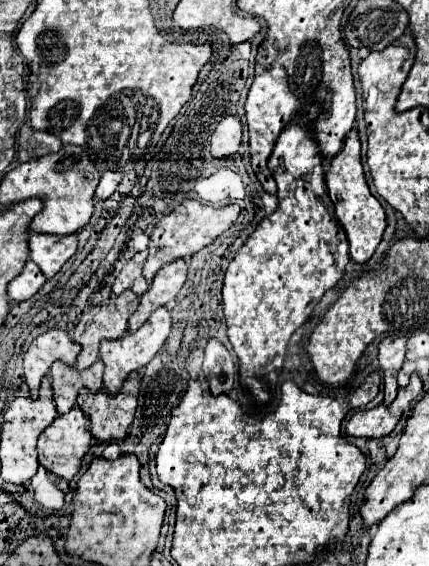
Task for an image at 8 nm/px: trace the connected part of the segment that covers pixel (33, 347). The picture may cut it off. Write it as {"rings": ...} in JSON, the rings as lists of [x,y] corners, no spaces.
{"rings":[[[49,329],[37,335],[23,357],[25,381],[31,393],[39,391],[41,377],[49,373],[53,361],[63,359],[67,365],[73,365],[79,351],[81,351],[79,343],[75,343],[63,329]]]}

